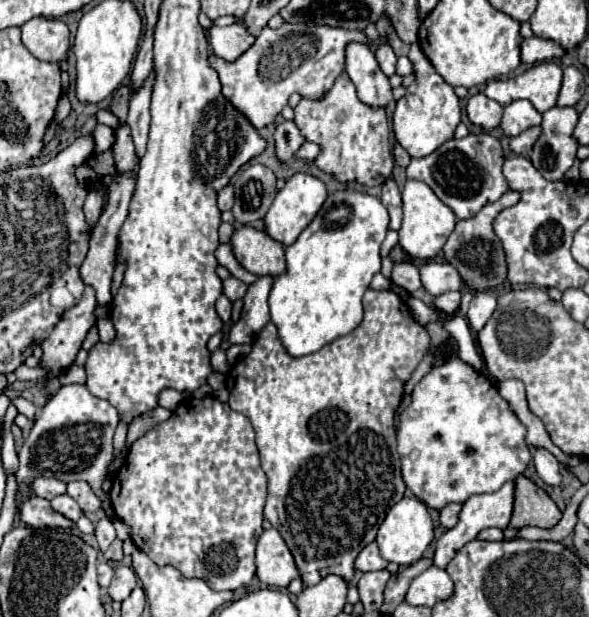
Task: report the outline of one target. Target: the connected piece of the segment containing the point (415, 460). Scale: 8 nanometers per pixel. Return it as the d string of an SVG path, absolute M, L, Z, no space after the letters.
M450 359L440 367L432 367L430 373L416 383L410 405L404 407L398 417L398 453L402 459L402 479L414 497L436 511L448 503L464 503L476 493L494 493L506 481L522 475L530 463L532 457L524 435L526 427L510 409L508 401L498 393L498 387L462 359Z

